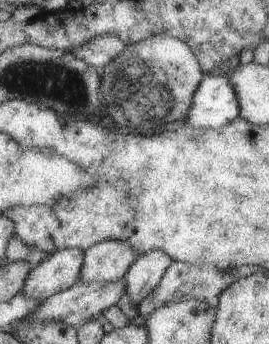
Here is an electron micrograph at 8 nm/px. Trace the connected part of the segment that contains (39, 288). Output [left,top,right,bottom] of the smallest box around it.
[22,249,82,301]

